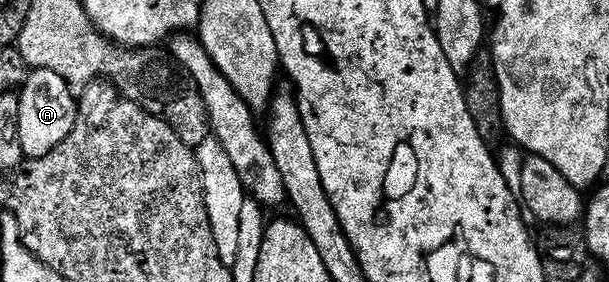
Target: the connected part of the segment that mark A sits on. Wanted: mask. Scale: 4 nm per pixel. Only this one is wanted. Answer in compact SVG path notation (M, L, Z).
M32 70L18 90L20 111L18 112L17 140L21 142L21 152L31 160L46 156L62 142L76 123L77 95L68 81L56 72Z

